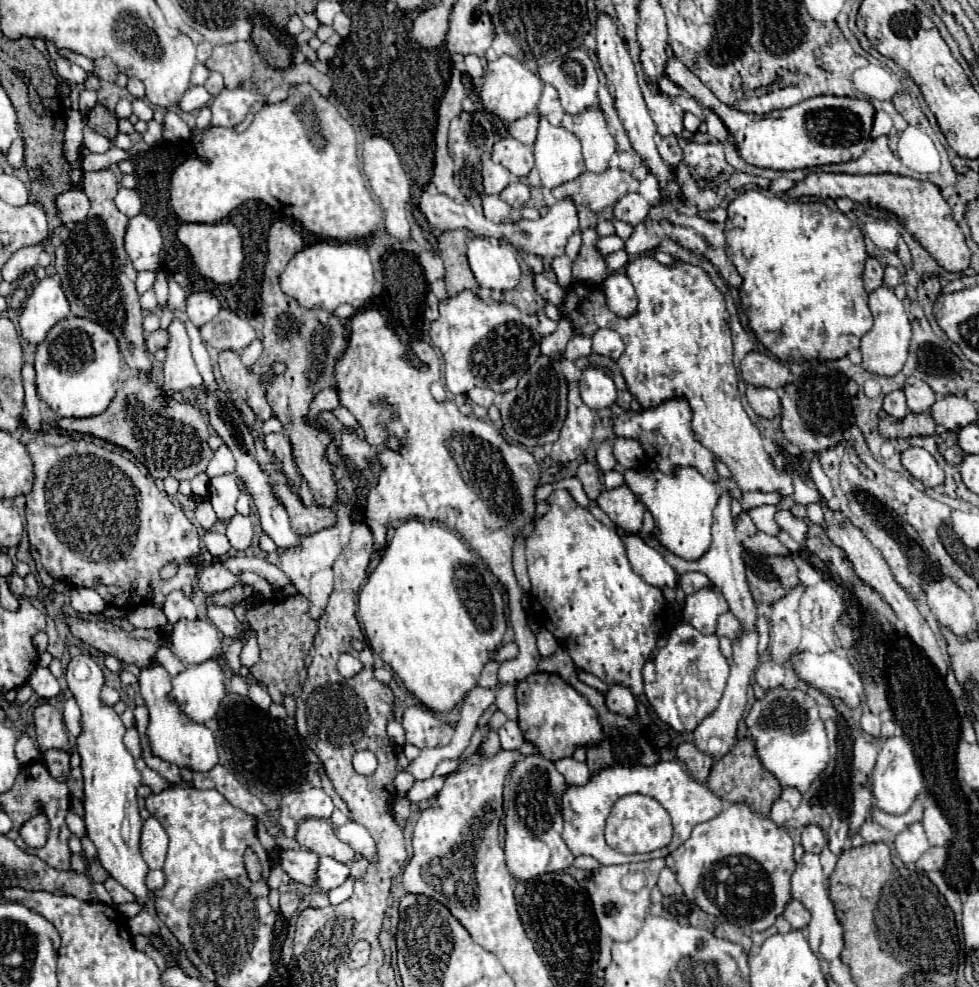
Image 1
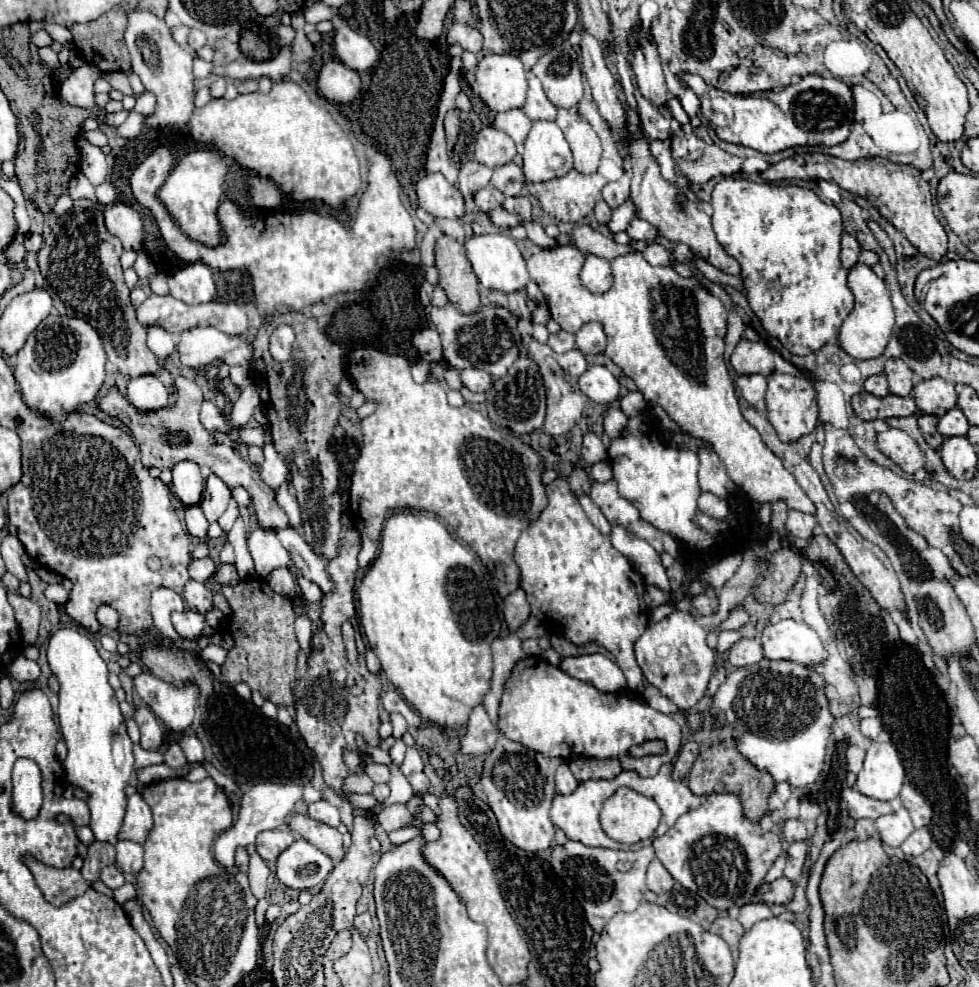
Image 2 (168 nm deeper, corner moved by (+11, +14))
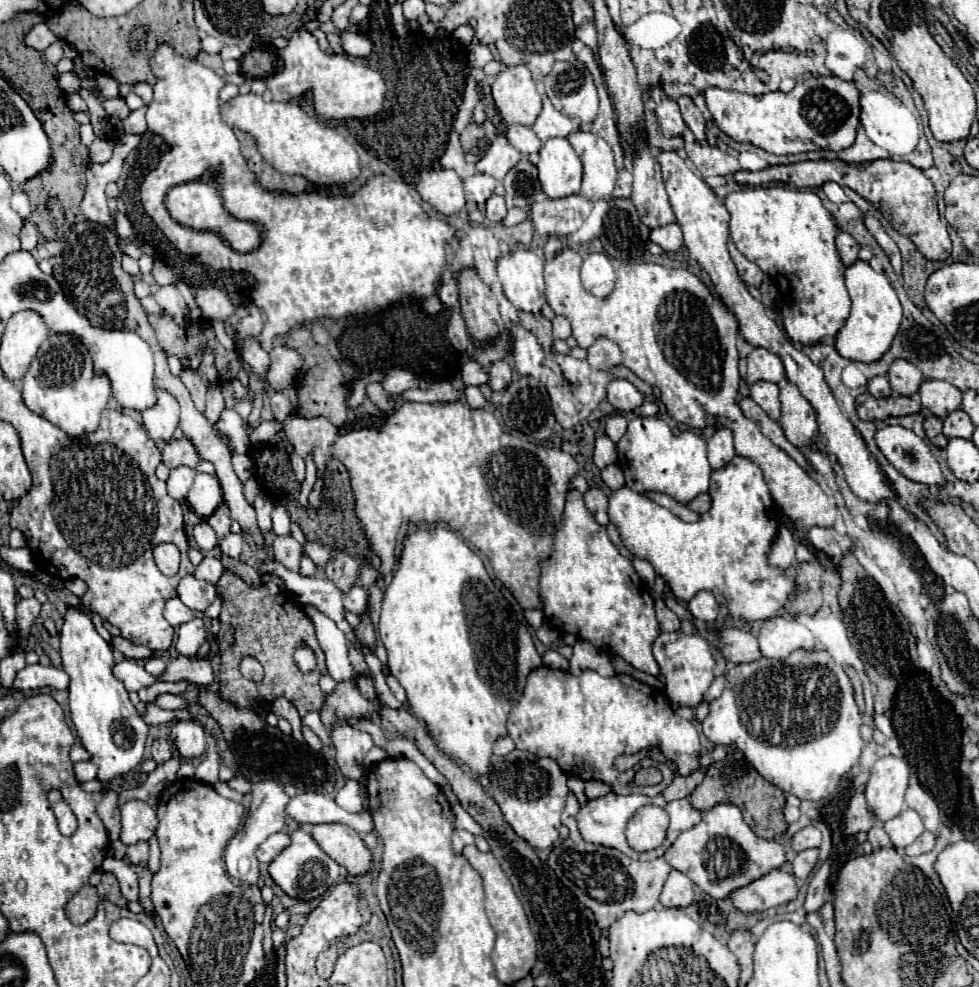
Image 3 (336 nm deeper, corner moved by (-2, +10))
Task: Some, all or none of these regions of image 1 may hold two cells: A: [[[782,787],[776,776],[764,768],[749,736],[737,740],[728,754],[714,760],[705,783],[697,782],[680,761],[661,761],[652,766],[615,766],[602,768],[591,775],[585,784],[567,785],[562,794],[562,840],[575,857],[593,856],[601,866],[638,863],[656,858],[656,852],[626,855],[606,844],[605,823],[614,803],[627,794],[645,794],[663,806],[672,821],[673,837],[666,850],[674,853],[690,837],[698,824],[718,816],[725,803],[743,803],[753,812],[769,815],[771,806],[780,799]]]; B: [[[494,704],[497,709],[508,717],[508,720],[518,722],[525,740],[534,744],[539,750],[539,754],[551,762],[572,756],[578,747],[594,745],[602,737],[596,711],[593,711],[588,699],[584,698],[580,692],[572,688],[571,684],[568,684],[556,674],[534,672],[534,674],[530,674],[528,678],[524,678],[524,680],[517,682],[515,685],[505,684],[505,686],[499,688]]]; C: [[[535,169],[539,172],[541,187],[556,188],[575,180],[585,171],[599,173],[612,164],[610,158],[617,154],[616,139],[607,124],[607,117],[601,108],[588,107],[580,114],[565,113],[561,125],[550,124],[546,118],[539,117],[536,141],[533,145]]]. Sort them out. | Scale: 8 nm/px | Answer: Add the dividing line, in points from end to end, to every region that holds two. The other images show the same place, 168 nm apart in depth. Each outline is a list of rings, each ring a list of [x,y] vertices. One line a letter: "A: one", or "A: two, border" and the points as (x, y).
A: two, border (705, 782), (714, 792), (725, 802)
B: two, border (515, 685), (514, 697), (516, 700), (517, 721)
C: two, border (560, 125), (579, 141), (586, 170)

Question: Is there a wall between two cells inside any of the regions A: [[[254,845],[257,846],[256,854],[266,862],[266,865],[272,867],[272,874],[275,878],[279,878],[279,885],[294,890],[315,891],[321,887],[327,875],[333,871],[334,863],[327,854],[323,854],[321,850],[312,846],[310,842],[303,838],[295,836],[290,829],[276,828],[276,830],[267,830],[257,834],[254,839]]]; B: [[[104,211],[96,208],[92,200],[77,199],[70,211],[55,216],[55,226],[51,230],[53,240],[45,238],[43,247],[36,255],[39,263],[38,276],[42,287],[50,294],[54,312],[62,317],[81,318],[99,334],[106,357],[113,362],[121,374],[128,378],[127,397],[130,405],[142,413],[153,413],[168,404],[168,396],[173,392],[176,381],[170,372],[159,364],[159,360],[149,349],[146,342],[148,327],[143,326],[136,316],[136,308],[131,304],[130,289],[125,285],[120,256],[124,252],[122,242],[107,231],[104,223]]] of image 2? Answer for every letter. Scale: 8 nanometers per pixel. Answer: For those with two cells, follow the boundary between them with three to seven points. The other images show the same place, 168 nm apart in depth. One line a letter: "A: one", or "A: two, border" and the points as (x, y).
A: two, border (297, 838), (276, 857), (272, 867)
B: two, border (128, 378), (151, 374), (164, 385), (168, 395)

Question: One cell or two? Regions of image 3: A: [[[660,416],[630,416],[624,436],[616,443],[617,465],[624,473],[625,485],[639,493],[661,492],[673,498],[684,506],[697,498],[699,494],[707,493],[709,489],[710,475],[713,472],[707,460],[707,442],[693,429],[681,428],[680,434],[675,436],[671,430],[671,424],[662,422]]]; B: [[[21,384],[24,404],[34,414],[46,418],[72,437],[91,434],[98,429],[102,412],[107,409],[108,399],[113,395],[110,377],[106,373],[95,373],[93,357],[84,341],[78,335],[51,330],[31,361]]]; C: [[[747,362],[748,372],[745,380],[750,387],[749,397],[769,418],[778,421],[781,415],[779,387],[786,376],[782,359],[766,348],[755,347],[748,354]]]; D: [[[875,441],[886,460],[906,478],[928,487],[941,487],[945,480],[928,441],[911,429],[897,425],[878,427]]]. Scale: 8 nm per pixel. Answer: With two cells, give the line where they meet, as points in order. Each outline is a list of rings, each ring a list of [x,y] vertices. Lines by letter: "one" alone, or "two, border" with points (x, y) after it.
A: one
B: one
C: two, border (779, 384), (760, 380), (749, 386)
D: one

